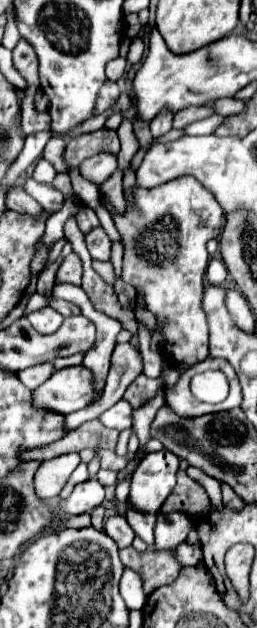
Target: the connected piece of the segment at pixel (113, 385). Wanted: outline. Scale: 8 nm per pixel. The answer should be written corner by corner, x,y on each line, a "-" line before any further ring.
123,342
117,344
113,350
113,358
111,358
111,370
105,382
105,388
101,392
101,398
97,402
93,402
91,406
87,406
85,410
73,412
65,416
65,426
67,430
75,430
77,426
81,426
83,422
95,420
99,418
107,408
111,408
115,402
121,400
123,392
127,390
127,386
143,372
143,358
141,352
137,350
137,346
133,346
131,342

